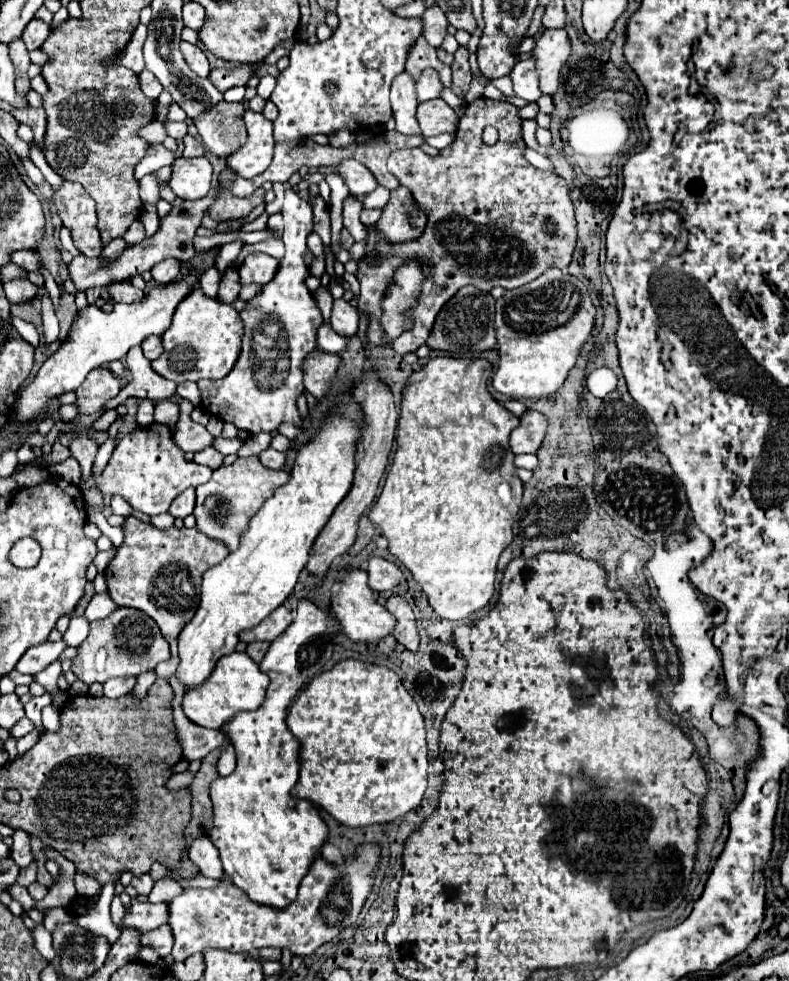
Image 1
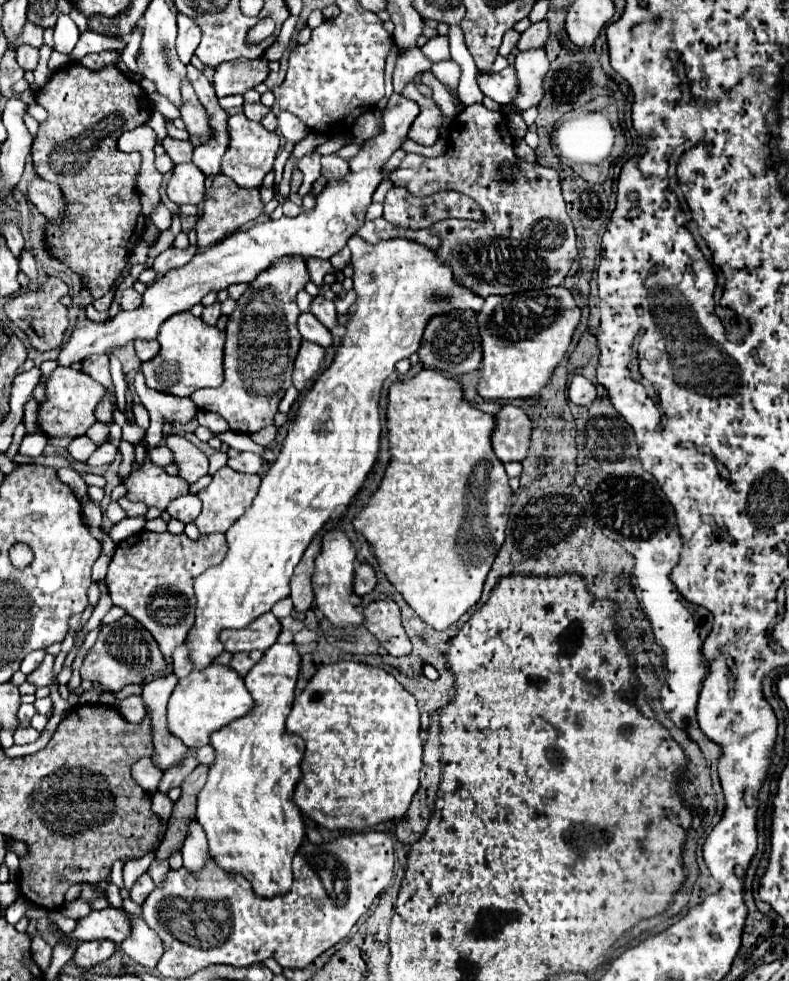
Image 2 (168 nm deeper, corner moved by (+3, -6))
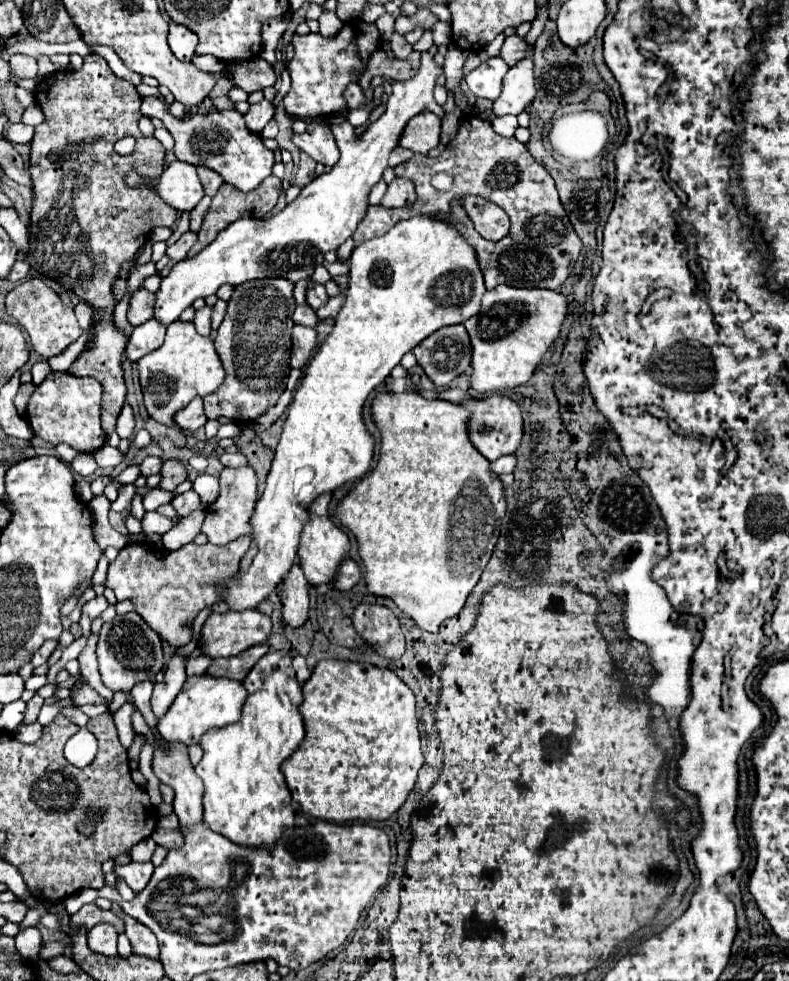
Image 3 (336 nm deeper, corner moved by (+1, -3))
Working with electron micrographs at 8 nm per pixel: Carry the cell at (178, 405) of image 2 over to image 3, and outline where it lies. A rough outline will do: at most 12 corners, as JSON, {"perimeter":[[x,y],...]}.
{"perimeter":[[194,398],[176,424],[198,430],[206,424],[202,398]]}

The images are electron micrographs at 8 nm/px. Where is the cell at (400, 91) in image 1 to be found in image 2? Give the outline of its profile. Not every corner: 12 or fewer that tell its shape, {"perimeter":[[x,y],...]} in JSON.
{"perimeter":[[416,47],[398,55],[394,91],[402,91],[432,63]]}

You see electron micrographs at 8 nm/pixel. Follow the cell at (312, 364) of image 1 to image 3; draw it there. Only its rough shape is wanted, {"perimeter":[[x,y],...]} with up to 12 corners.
{"perimeter":[[294,326],[292,368],[304,368],[316,346],[316,330]]}

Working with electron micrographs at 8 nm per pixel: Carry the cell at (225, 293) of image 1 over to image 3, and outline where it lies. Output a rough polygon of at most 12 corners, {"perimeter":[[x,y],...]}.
{"perimeter":[[204,306],[194,316],[196,332],[210,336],[212,306]]}

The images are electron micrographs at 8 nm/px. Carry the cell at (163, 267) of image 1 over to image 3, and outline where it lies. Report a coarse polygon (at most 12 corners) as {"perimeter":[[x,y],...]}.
{"perimeter":[[186,232],[166,254],[180,262],[196,242],[196,232]]}

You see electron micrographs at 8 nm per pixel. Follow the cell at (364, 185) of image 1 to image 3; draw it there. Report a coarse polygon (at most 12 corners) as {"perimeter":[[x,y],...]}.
{"perimeter":[[326,124],[292,134],[302,152],[328,168],[340,158]]}

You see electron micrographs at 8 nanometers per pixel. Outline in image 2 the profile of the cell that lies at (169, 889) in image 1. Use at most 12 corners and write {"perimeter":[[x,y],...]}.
{"perimeter":[[152,861],[148,873],[156,887],[162,887],[170,867],[164,861]]}

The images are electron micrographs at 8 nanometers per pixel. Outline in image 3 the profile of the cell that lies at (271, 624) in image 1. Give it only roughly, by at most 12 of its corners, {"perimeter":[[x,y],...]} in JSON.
{"perimeter":[[258,610],[212,612],[192,656],[230,658],[266,642]]}

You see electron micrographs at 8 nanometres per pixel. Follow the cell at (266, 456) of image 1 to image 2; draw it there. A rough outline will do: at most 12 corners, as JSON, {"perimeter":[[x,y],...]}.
{"perimeter":[[240,453],[228,467],[242,473],[260,473],[262,457]]}

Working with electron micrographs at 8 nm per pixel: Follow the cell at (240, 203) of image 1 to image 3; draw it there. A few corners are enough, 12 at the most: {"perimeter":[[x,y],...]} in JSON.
{"perimeter":[[270,174],[254,192],[222,184],[188,258],[238,218],[264,218],[282,180]]}

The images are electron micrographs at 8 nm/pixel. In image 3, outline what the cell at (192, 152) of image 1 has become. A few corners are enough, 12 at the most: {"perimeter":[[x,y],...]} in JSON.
{"perimeter":[[156,96],[180,162],[206,166],[242,192],[272,172],[274,152],[236,110],[176,118]]}

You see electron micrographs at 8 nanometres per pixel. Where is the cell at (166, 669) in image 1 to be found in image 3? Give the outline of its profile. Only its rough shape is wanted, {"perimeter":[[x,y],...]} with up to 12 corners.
{"perimeter":[[250,538],[146,542],[110,562],[106,586],[180,648],[220,600]]}

